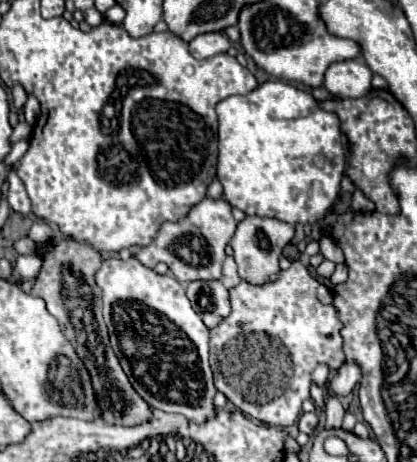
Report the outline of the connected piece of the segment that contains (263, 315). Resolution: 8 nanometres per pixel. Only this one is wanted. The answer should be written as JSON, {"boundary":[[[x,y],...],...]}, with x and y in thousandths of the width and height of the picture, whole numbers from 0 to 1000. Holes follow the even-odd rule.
{"boundary":[[[705,563],[691,584],[671,584],[657,610],[614,619],[580,606],[566,623],[552,628],[552,684],[504,714],[504,792],[518,844],[532,848],[585,896],[647,922],[691,926],[715,909],[724,870],[743,861],[743,810],[763,788],[782,788],[796,810],[825,784],[815,723],[820,697],[811,693],[811,675],[796,658],[782,662],[758,645],[758,623],[763,606],[719,563]],[[647,675],[686,675],[686,732],[676,684],[662,693],[662,684]]]}

